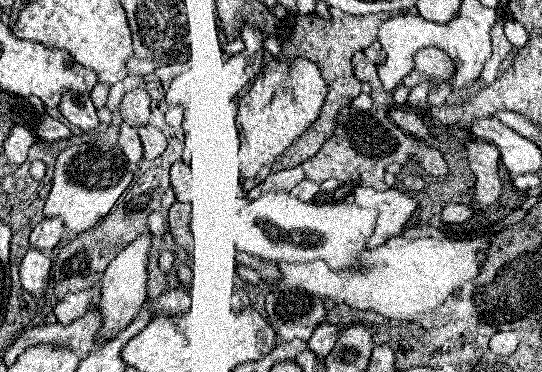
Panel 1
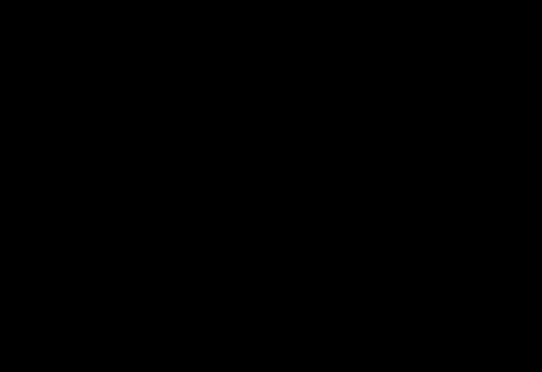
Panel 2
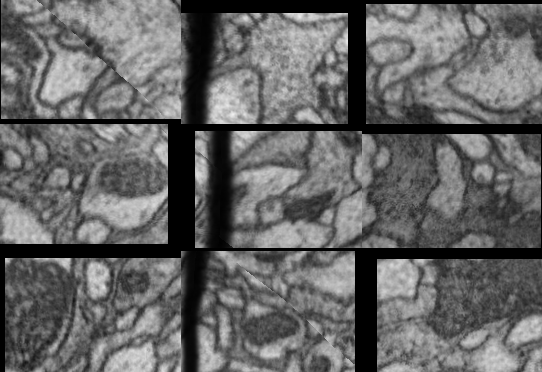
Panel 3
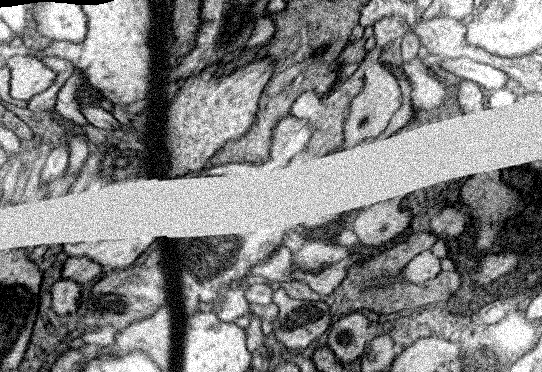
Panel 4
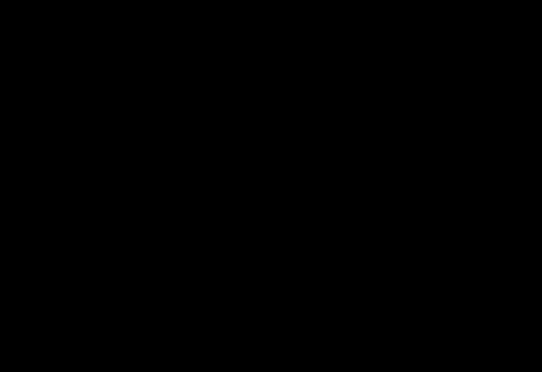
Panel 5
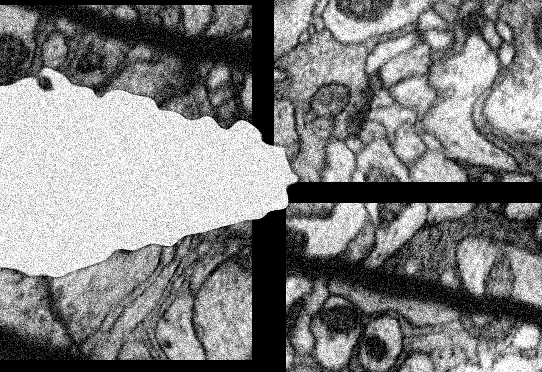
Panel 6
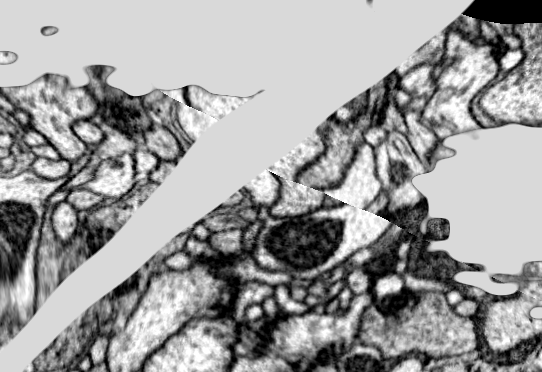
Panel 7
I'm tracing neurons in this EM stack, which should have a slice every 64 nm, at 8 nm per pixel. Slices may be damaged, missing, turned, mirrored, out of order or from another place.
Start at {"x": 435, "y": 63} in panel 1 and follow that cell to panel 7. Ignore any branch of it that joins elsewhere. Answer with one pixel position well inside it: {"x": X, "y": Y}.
{"x": 432, "y": 50}

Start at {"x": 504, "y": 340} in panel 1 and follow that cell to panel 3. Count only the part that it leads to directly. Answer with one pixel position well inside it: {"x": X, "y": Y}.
{"x": 475, "y": 339}

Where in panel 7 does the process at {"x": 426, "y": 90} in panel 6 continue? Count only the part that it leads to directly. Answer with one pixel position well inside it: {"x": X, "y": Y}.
{"x": 419, "y": 81}

